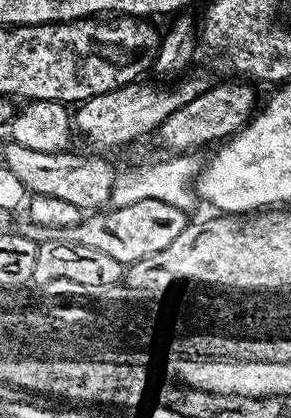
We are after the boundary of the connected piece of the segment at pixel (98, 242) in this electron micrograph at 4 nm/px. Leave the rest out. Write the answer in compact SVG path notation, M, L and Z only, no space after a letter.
M143 199L129 206L117 206L106 211L95 211L84 216L77 225L63 227L58 230L57 237L61 241L70 241L72 245L94 247L97 251L105 251L112 259L117 259L125 267L130 267L135 261L165 251L181 231L189 223L186 212L159 199Z

